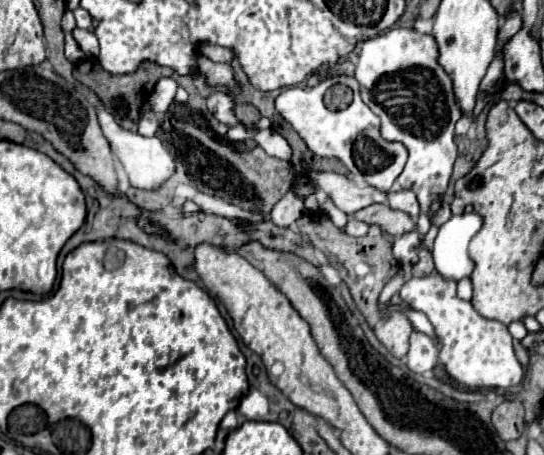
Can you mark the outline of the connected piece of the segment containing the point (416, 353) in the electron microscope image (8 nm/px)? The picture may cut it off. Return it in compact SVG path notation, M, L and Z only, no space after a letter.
M413 328L409 344L411 346L409 346L409 352L405 356L405 362L407 362L407 368L411 372L423 374L437 364L437 344L427 334Z

